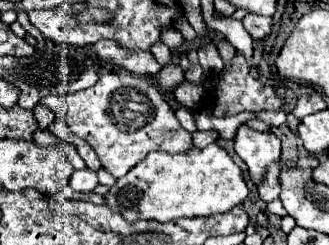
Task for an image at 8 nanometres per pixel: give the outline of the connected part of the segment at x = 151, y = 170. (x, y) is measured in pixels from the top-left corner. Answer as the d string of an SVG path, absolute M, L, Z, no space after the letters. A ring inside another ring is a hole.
M216 143L198 149L192 147L186 153L168 155L160 151L152 151L142 159L128 175L118 179L118 183L110 189L106 195L106 205L110 205L114 211L122 211L122 215L132 223L136 219L156 219L156 221L172 221L180 217L208 217L216 213L226 213L232 207L240 205L248 197L248 187L244 183L240 167L230 159L230 155Z

